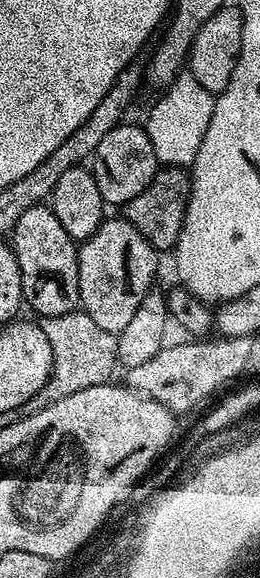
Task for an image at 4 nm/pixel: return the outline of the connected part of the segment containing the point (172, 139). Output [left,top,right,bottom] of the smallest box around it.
[142,71,216,167]

